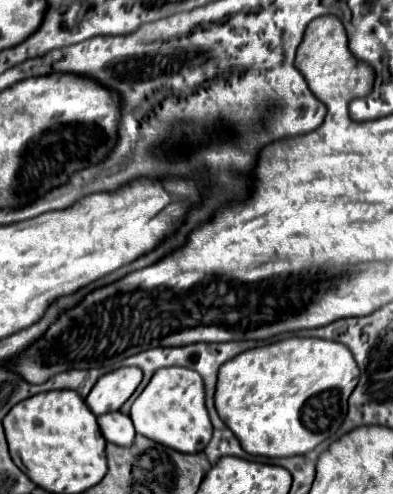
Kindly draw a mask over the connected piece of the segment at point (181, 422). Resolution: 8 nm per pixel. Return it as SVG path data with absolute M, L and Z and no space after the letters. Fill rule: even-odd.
M182 366L160 368L142 394L134 400L130 418L138 434L186 454L202 452L212 438L212 422L204 406L202 376Z

